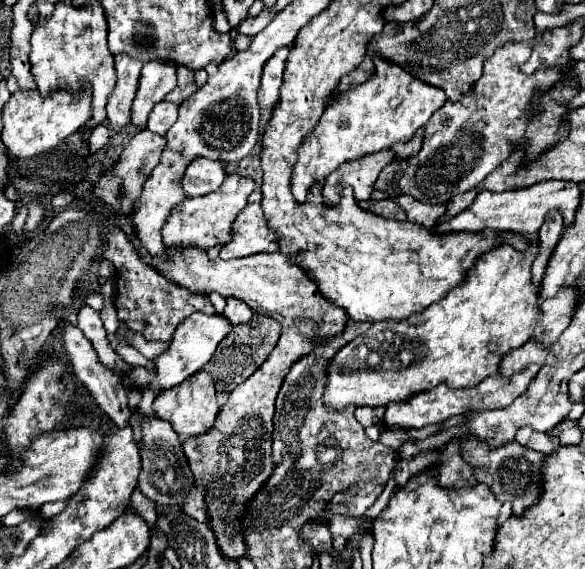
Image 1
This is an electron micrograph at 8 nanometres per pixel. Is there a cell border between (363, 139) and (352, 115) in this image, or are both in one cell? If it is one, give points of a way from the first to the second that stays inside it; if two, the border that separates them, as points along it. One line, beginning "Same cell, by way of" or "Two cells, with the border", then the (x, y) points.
Same cell, by way of (356, 128)

